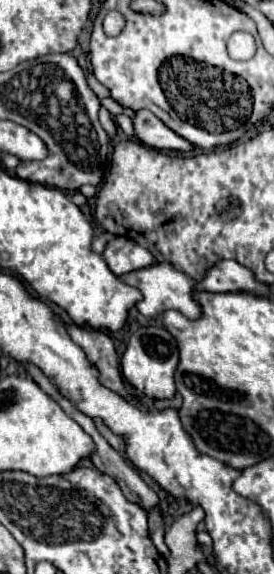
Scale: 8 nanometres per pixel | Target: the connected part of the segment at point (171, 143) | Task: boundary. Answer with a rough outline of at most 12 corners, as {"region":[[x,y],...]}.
{"region":[[150,110],[136,112],[136,138],[156,150],[194,146]]}

